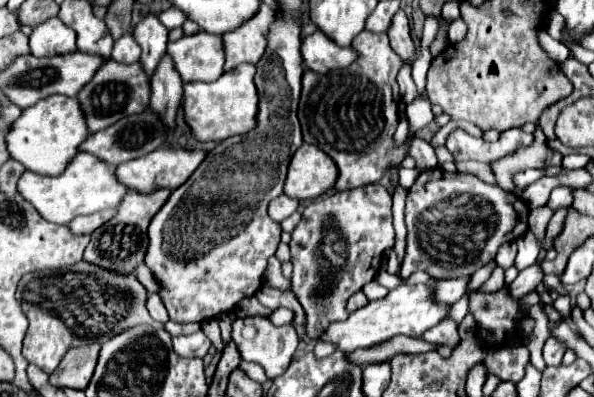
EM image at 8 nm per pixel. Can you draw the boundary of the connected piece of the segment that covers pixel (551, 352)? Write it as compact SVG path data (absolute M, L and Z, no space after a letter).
M548 338L544 344L544 360L548 366L560 366L560 360L564 356L566 348L562 342L558 342L556 338Z

